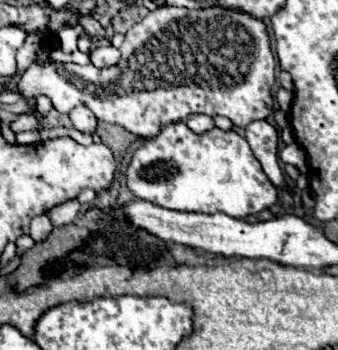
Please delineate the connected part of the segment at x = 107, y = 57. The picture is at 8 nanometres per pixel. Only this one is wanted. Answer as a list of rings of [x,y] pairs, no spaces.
[[[102,45],[102,47],[96,47],[94,51],[90,51],[90,59],[96,67],[114,67],[114,65],[118,65],[120,51],[112,45]]]

